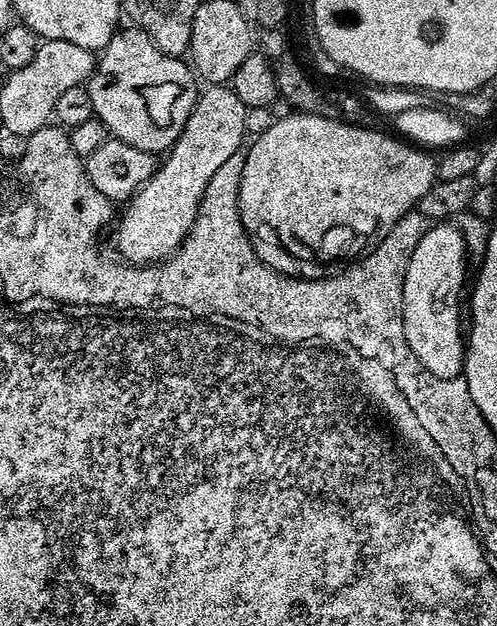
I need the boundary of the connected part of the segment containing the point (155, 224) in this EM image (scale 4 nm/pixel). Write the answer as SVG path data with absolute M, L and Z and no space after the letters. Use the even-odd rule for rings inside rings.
M210 85L199 94L196 105L192 109L192 117L184 125L180 137L175 141L172 148L173 154L178 154L178 159L161 160L160 166L155 170L154 176L140 188L134 198L125 204L126 212L117 220L114 231L114 243L123 260L131 265L153 265L163 257L177 251L178 246L190 232L190 226L198 216L198 206L204 197L204 189L216 169L228 161L228 157L239 154L242 138L246 135L246 115L248 109L236 97L233 86Z

